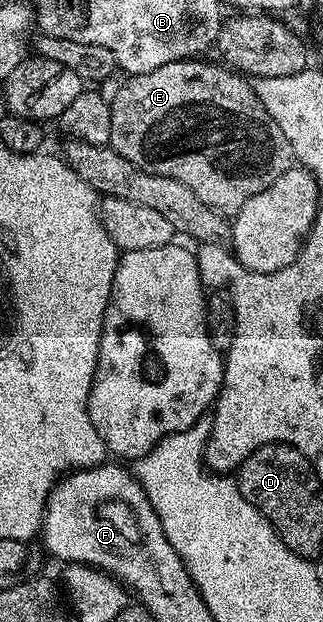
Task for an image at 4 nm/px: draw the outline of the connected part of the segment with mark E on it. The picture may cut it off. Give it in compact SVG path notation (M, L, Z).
M206 58L177 60L157 70L148 70L148 74L126 78L110 100L112 134L109 147L137 168L184 182L200 202L215 212L233 214L240 211L252 194L268 190L280 174L292 167L295 159L288 138L284 138L284 130L272 122L266 105L256 98L253 83L225 63L217 63L209 64Z

